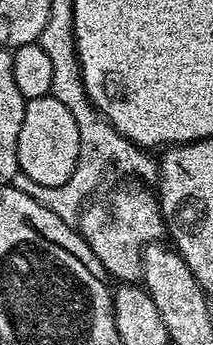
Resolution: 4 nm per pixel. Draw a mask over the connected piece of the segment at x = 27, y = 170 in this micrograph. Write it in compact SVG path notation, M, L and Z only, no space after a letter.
M50 96L26 99L25 120L21 120L21 136L17 136L17 160L22 177L36 182L39 188L62 188L65 180L80 169L79 149L84 149L85 138L79 135L81 124L61 104Z

